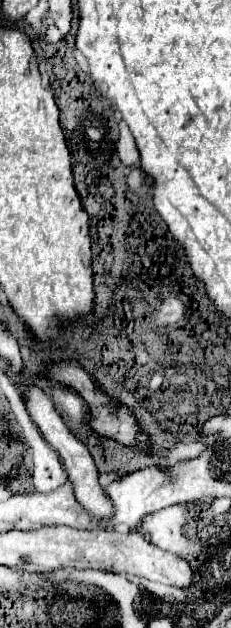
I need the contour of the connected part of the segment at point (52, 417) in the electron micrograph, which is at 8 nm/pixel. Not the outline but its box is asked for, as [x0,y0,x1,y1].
[23,386,113,518]

